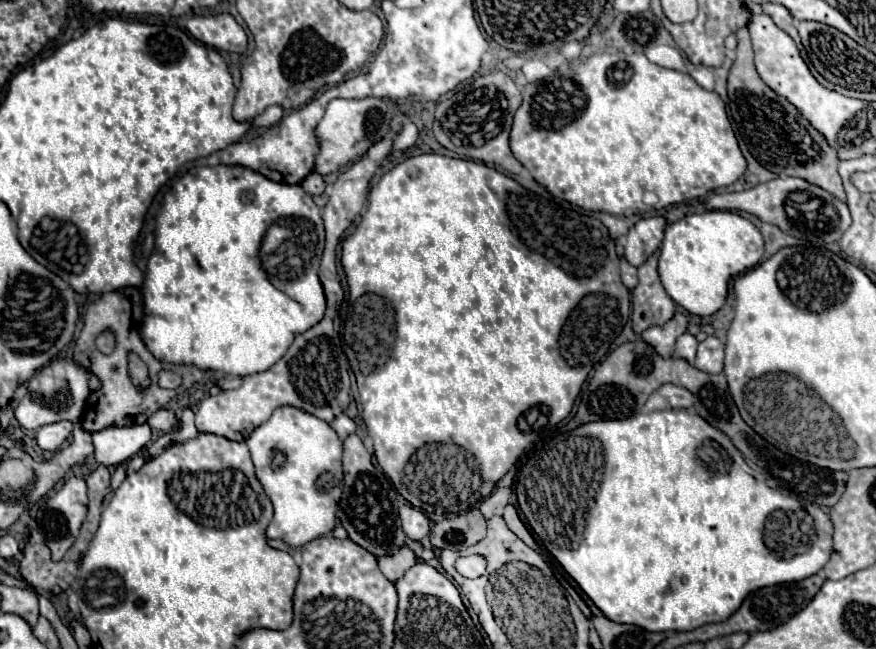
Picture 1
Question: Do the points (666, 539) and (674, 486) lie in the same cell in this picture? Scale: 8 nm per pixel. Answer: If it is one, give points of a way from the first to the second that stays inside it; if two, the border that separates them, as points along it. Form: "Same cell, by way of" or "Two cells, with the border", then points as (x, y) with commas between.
Same cell, by way of (677, 522), (661, 498)

